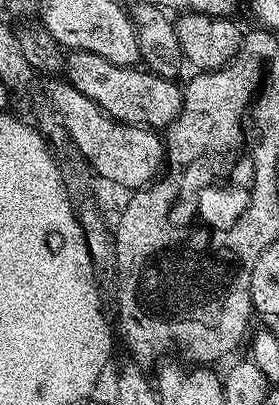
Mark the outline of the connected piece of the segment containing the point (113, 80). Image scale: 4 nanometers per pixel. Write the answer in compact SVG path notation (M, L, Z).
M70 51L64 59L64 75L69 83L80 89L84 97L96 101L96 105L116 121L137 127L169 128L182 112L183 88L177 87L173 78L156 75L149 69L138 70L137 66L121 67L112 61L104 61L104 57L96 57L96 53L87 51Z

